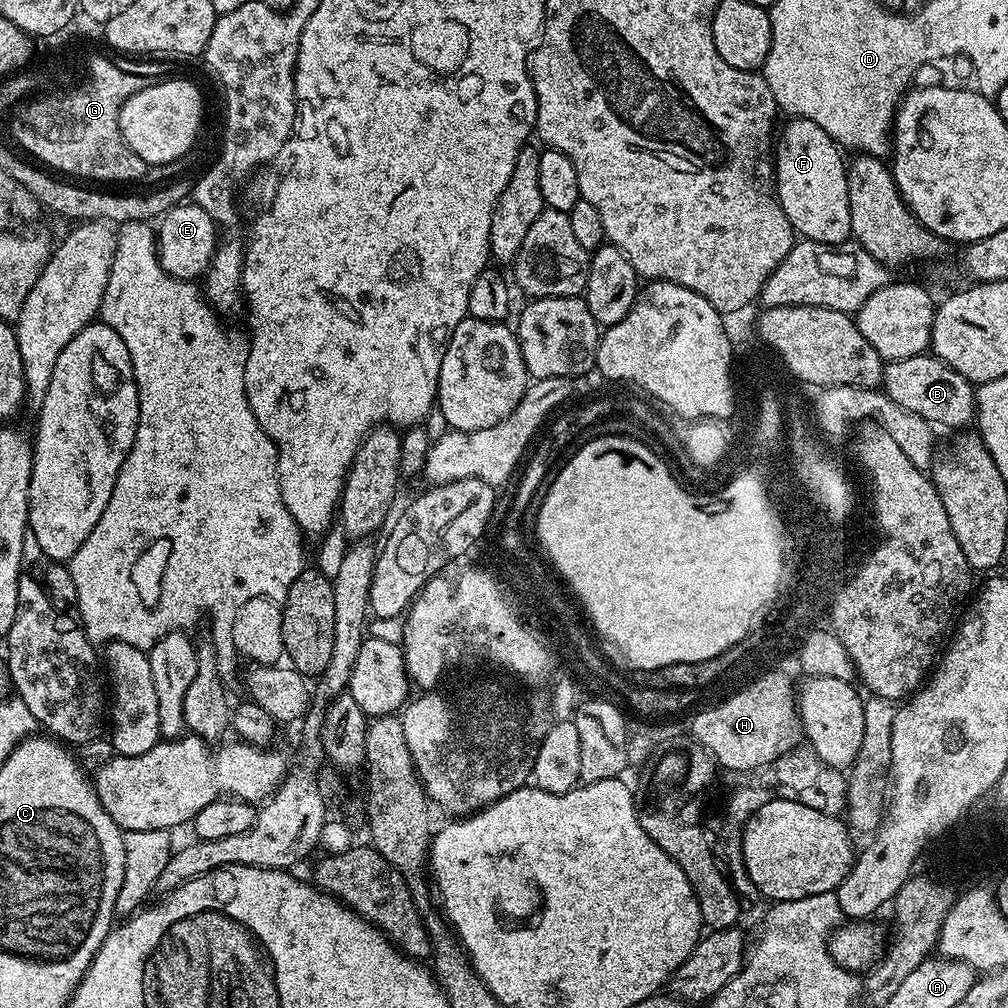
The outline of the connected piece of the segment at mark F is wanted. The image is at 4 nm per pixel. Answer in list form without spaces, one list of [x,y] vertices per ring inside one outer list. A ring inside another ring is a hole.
[[[813,120],[787,121],[784,133],[779,133],[774,148],[774,187],[786,218],[792,223],[793,233],[806,240],[817,240],[823,244],[842,244],[852,235],[850,226],[850,194],[848,193],[848,169],[843,160],[841,149],[835,140],[822,130]]]

